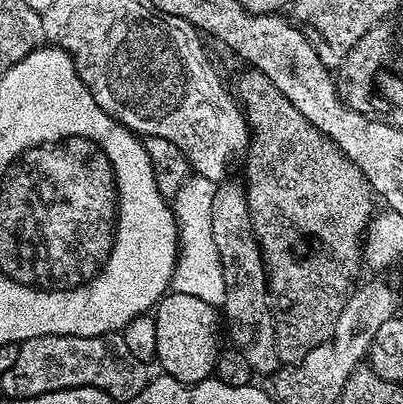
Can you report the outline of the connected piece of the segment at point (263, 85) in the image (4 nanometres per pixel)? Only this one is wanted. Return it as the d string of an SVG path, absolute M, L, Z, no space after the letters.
M248 66L236 80L234 96L242 105L251 132L246 158L252 162L248 168L248 213L260 252L264 255L268 295L274 309L276 349L281 362L304 362L320 344L329 343L338 322L338 314L346 306L348 297L357 287L356 275L360 272L362 233L374 215L374 193L370 182L342 154L339 146L329 136L324 136L256 68Z

